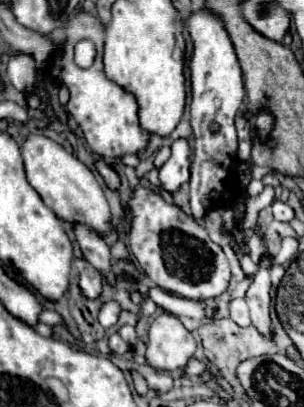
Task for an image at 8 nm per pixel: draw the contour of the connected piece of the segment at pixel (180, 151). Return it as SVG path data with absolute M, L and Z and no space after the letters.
M176 139L172 143L172 157L160 167L160 187L170 195L190 179L190 147L186 139Z

